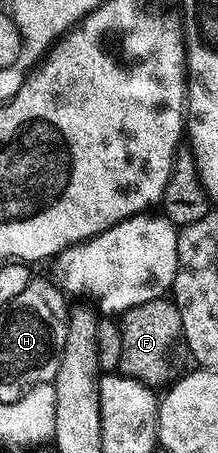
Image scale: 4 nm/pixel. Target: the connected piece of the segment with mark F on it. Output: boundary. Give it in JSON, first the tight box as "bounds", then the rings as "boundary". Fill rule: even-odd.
{"bounds":[118,299,184,390],"boundary":[[[173,299],[153,300],[135,308],[129,308],[121,313],[120,327],[123,345],[120,349],[118,368],[121,375],[141,384],[147,384],[155,390],[165,389],[183,375],[184,337],[180,310],[174,305]]]}

